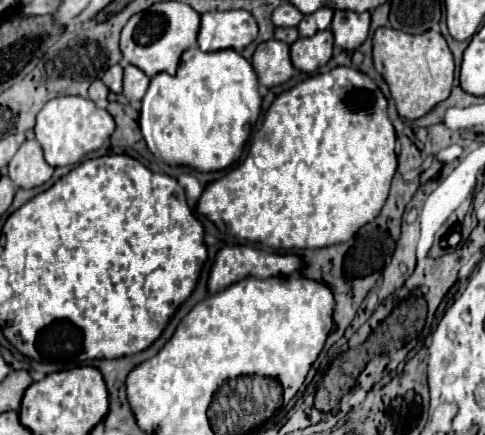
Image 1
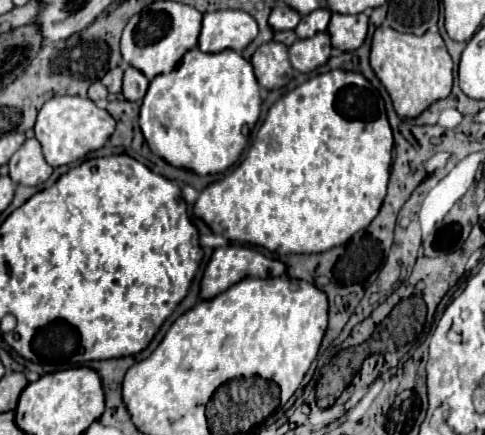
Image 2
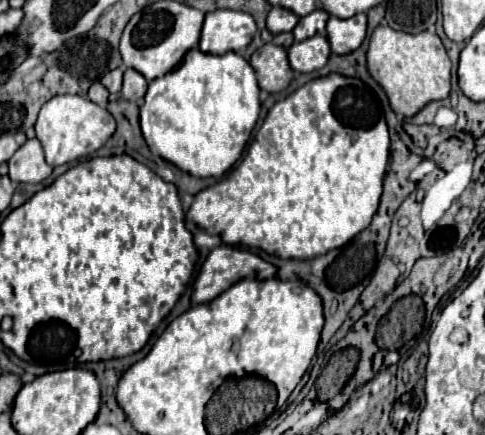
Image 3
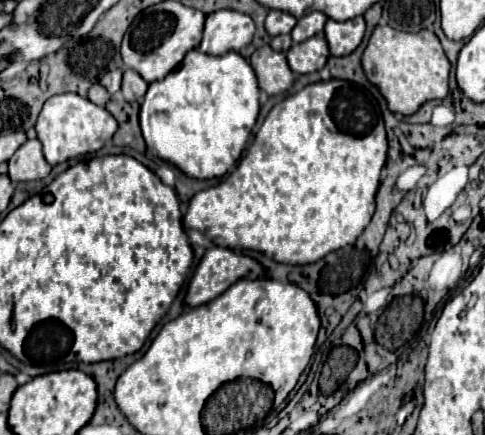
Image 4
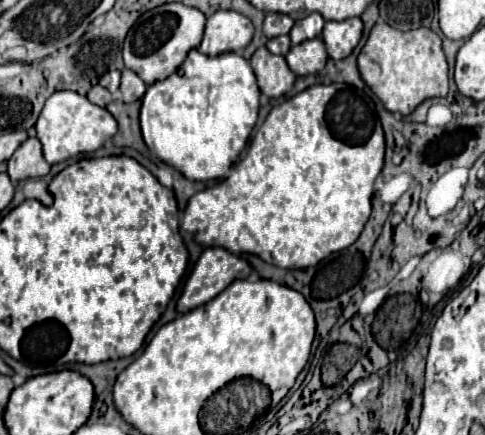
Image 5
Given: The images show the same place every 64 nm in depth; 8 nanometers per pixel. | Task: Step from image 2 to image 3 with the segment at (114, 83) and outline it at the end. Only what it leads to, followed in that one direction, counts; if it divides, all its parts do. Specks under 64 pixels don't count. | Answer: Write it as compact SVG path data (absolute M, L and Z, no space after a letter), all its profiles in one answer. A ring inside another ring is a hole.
M116 68L116 70L108 72L100 82L102 82L112 94L120 92L120 88L122 88L122 68Z

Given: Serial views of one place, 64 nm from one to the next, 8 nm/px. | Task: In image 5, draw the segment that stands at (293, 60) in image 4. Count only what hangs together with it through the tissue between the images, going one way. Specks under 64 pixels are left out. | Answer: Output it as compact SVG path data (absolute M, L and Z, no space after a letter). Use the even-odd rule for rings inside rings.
M312 38L298 46L292 46L290 52L286 54L286 62L288 62L290 70L298 76L320 72L324 68L326 60L328 60L328 54L326 54L322 38Z

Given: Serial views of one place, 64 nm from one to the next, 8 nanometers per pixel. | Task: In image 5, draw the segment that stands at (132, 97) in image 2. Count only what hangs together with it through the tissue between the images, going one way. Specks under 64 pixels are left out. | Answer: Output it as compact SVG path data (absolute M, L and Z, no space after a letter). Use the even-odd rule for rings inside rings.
M122 70L122 84L120 84L120 92L124 96L124 102L136 102L144 96L146 92L146 84L140 80L140 76L132 70Z

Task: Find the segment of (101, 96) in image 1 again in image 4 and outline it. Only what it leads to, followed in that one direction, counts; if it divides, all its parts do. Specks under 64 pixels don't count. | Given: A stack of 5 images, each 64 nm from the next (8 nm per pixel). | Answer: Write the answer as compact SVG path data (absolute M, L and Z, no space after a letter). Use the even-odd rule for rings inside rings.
M94 84L90 90L88 90L88 98L98 104L98 106L106 106L106 102L110 100L110 94L108 90L102 86L102 84Z

